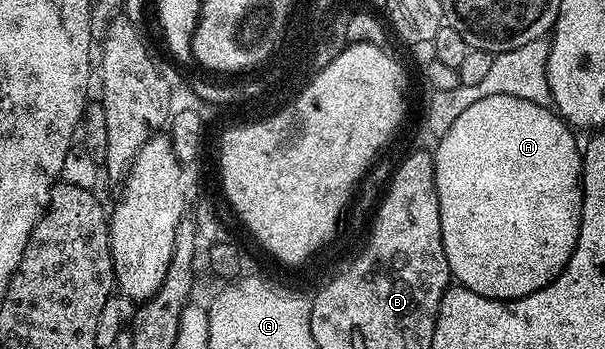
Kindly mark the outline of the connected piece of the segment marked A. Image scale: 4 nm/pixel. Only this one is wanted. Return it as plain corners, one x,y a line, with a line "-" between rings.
491,94
491,98
479,98
472,106
467,106
459,118
451,125
451,130
436,141
437,152
432,153
435,170
435,186
439,198
439,222
443,234
443,250
447,254
449,271
452,279
460,287
471,290
475,294
483,294
492,300
518,300
524,296
543,290
554,278
565,270
567,262
577,245
581,229
581,162
583,159
579,140
573,137
574,129
552,107
544,108
535,102
527,102
523,98
515,98
511,94

